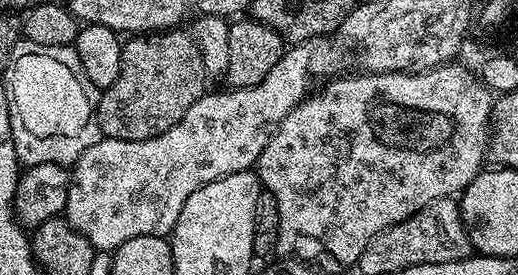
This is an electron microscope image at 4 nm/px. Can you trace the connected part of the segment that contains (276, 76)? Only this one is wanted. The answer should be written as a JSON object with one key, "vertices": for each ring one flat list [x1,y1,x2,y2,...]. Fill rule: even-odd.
{"vertices":[[329,37,296,42,286,48,279,63,267,71,267,79,263,79,263,83,242,89,229,87,226,88,226,93,206,92,205,96,194,103,191,111,187,111,187,115,183,115,175,127,163,131,163,135,142,141,124,141,114,137,98,139,72,162,63,214,69,226,86,237,97,251,118,249,127,243,127,239,135,239,139,235,168,238,179,219,179,211,183,211,183,203,187,203,187,199,191,199,199,187,237,173,240,169,253,169,256,166,259,155,263,155,263,147,267,147,279,123,283,123,283,119,287,119,292,109,305,100,310,92,309,80,313,73,331,73,340,67,341,51,331,42]]}

